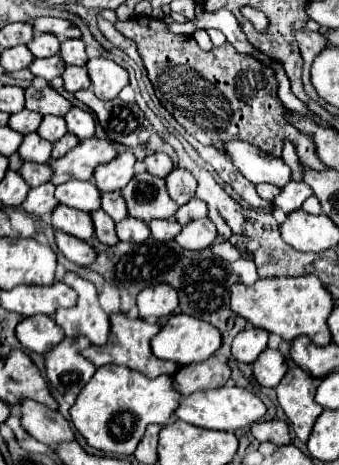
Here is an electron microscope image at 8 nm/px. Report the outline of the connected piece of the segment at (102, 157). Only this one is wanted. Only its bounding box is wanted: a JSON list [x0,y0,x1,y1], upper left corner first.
[49,137,117,185]

